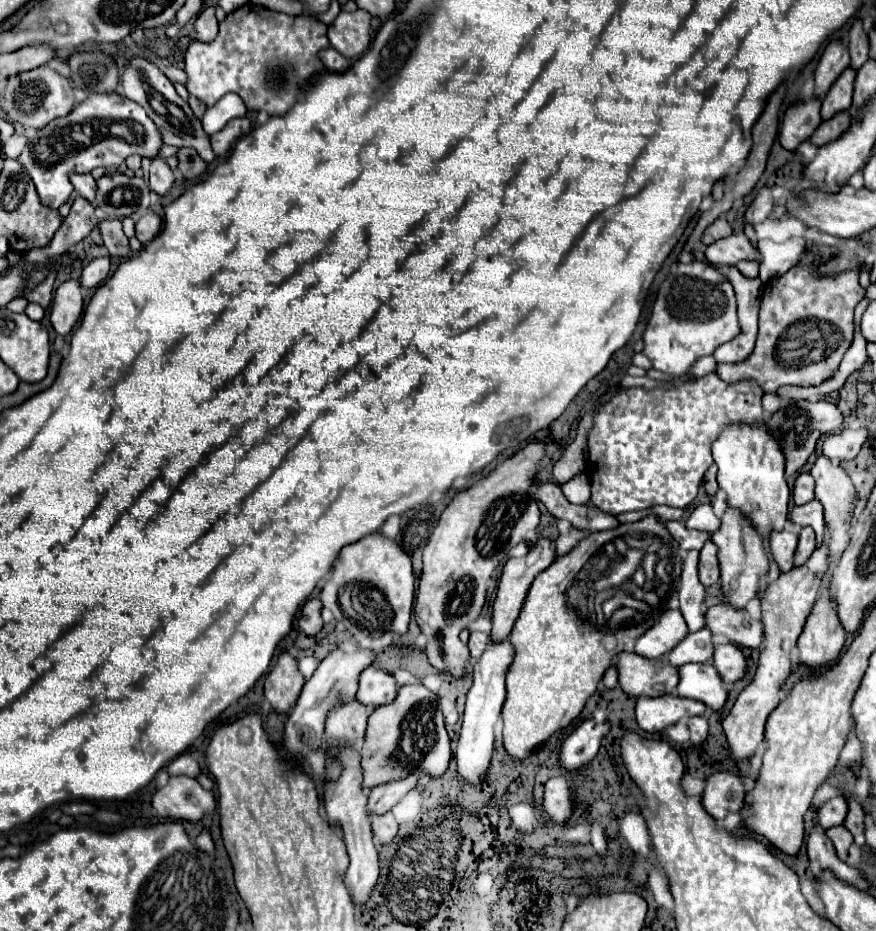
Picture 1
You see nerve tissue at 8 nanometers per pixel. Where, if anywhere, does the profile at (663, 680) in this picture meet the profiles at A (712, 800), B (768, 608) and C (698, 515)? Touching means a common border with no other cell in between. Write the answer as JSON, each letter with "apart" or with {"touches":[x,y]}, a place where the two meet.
{"A":"apart","B":"apart","C":"apart"}

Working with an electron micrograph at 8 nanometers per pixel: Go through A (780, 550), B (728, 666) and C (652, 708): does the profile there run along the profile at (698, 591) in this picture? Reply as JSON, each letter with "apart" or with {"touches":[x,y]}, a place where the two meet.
{"A":"apart","B":"apart","C":"apart"}

